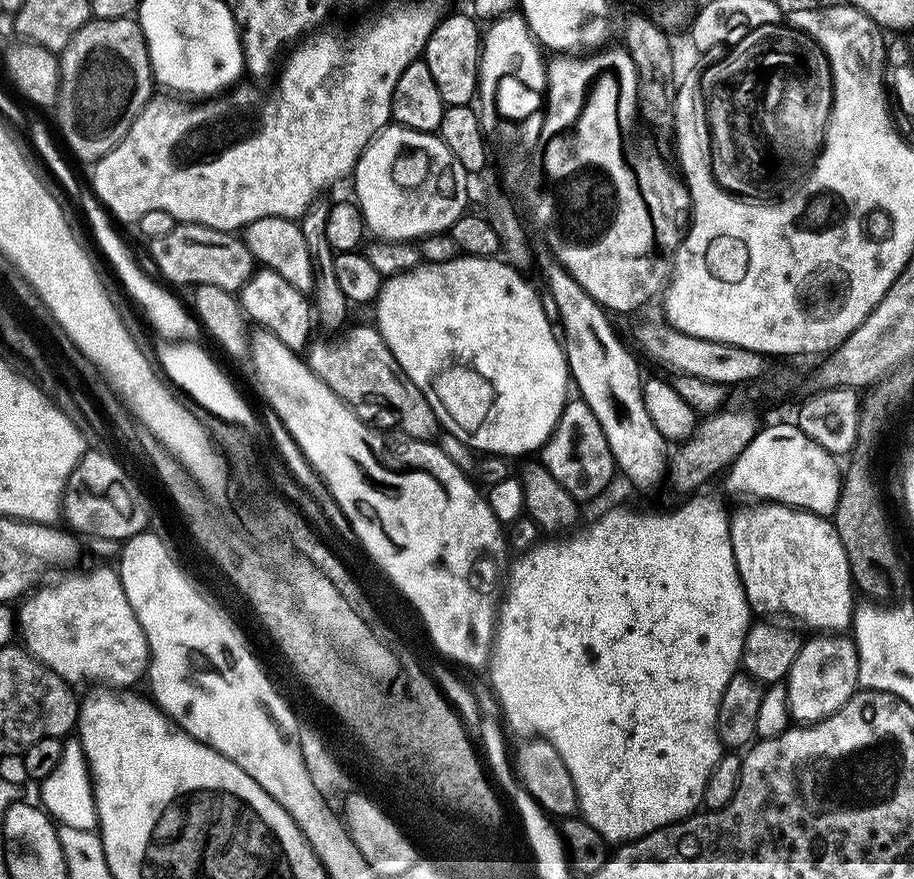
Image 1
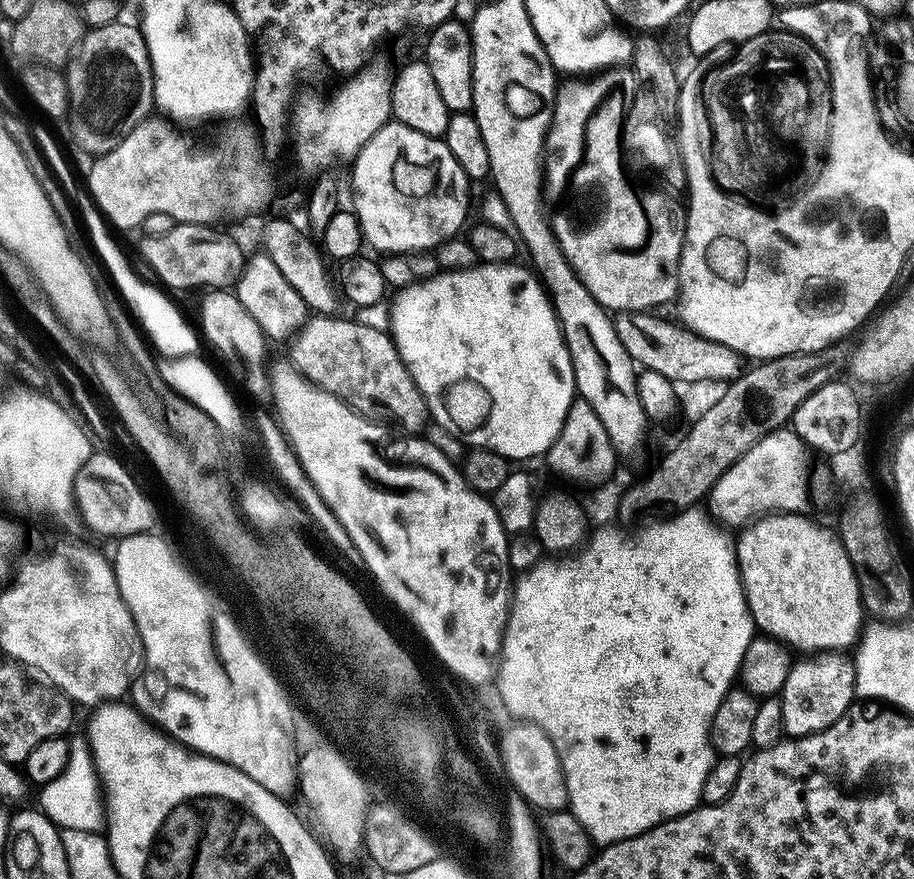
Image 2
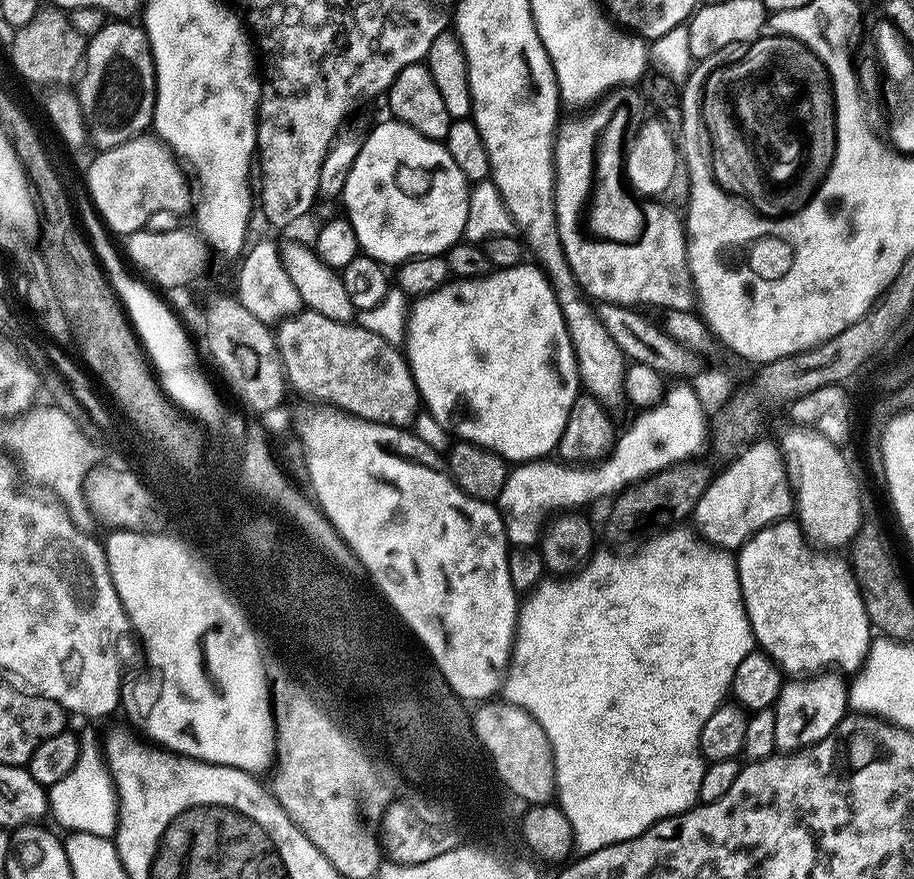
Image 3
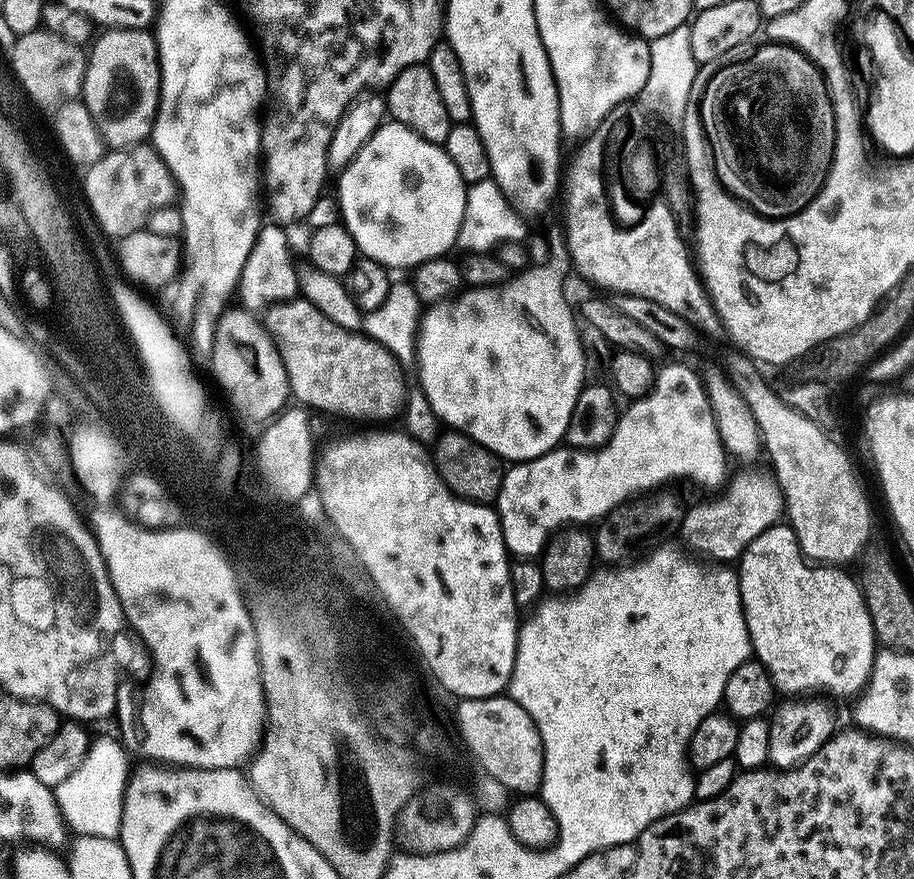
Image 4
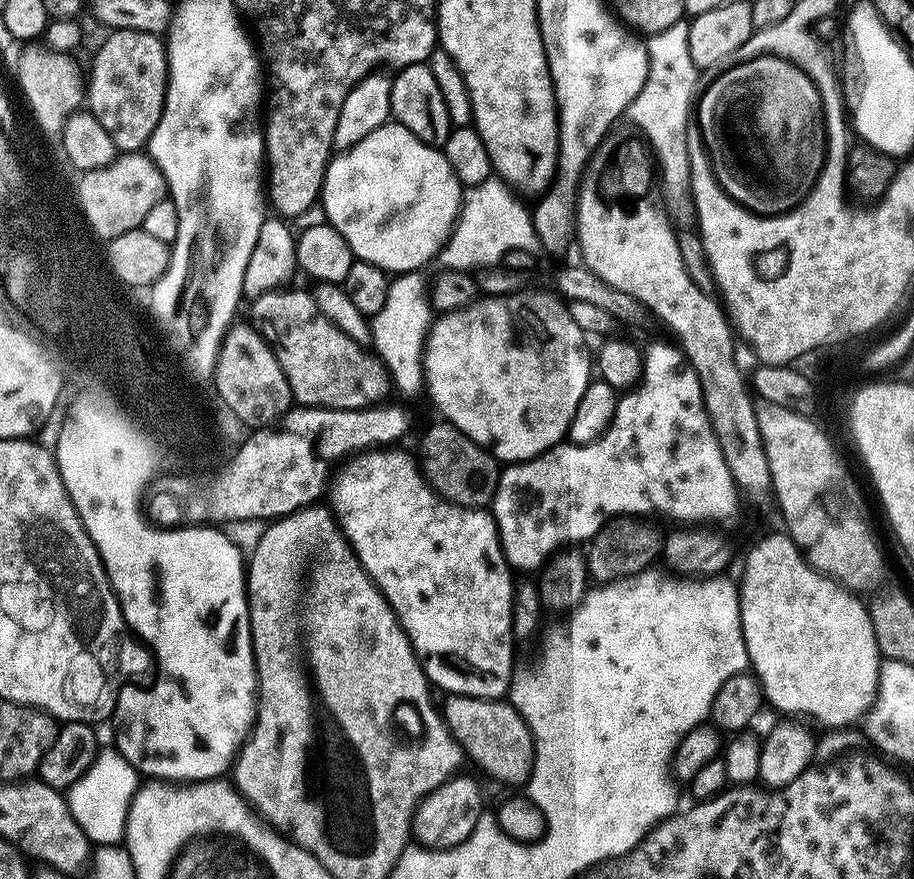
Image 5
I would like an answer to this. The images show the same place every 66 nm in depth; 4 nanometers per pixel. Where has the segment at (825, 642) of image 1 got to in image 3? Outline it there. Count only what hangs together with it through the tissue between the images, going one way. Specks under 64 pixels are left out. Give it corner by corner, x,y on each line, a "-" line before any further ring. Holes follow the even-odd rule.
824,670
819,674
808,674
803,678
792,678
780,689
780,696
775,702
777,749
792,752
817,744
822,738
829,736
840,725
848,706
849,685
844,684
845,677
832,670
-
833,672
833,673
832,673

